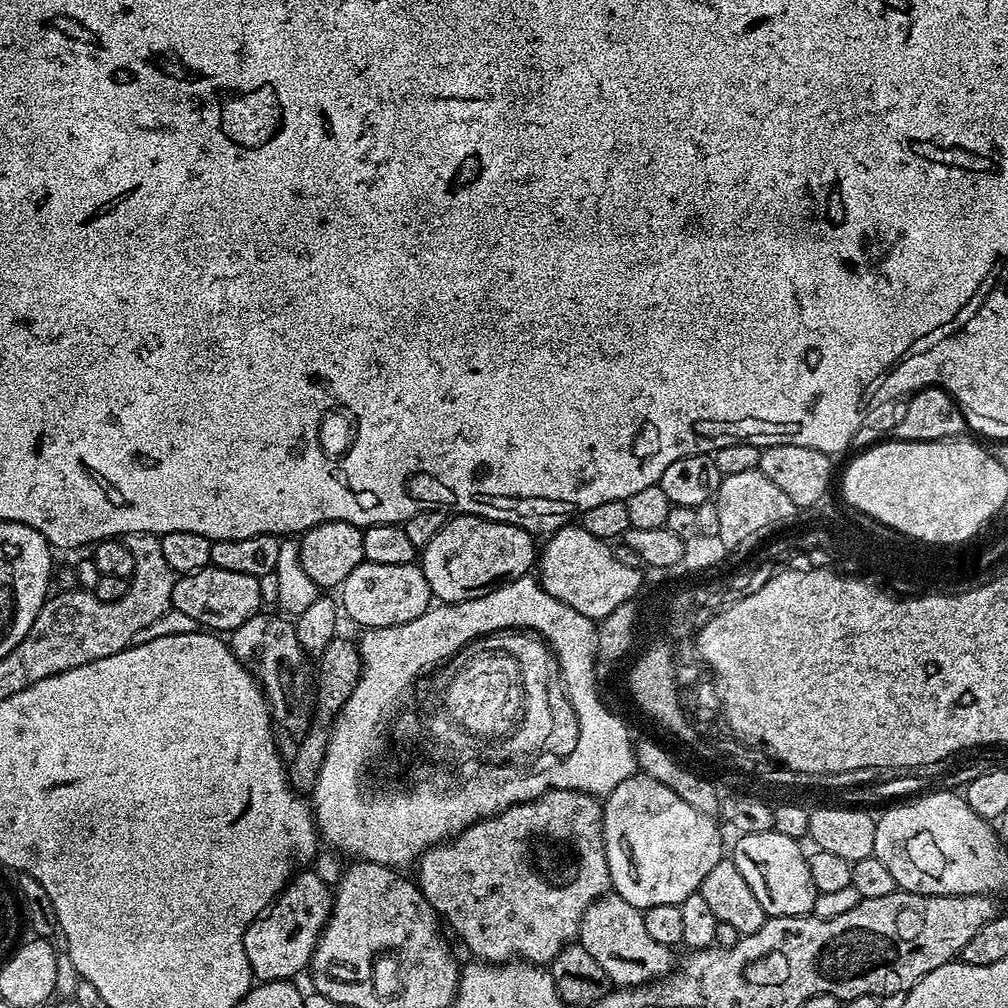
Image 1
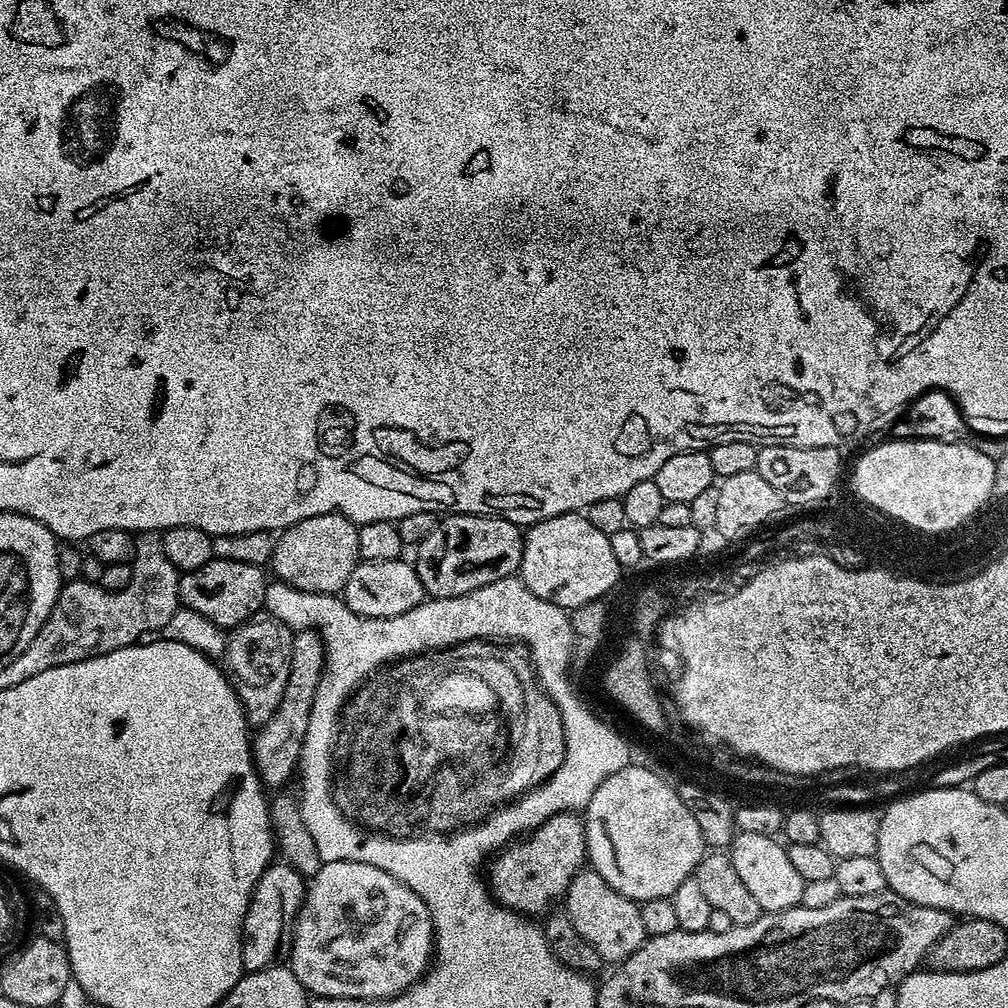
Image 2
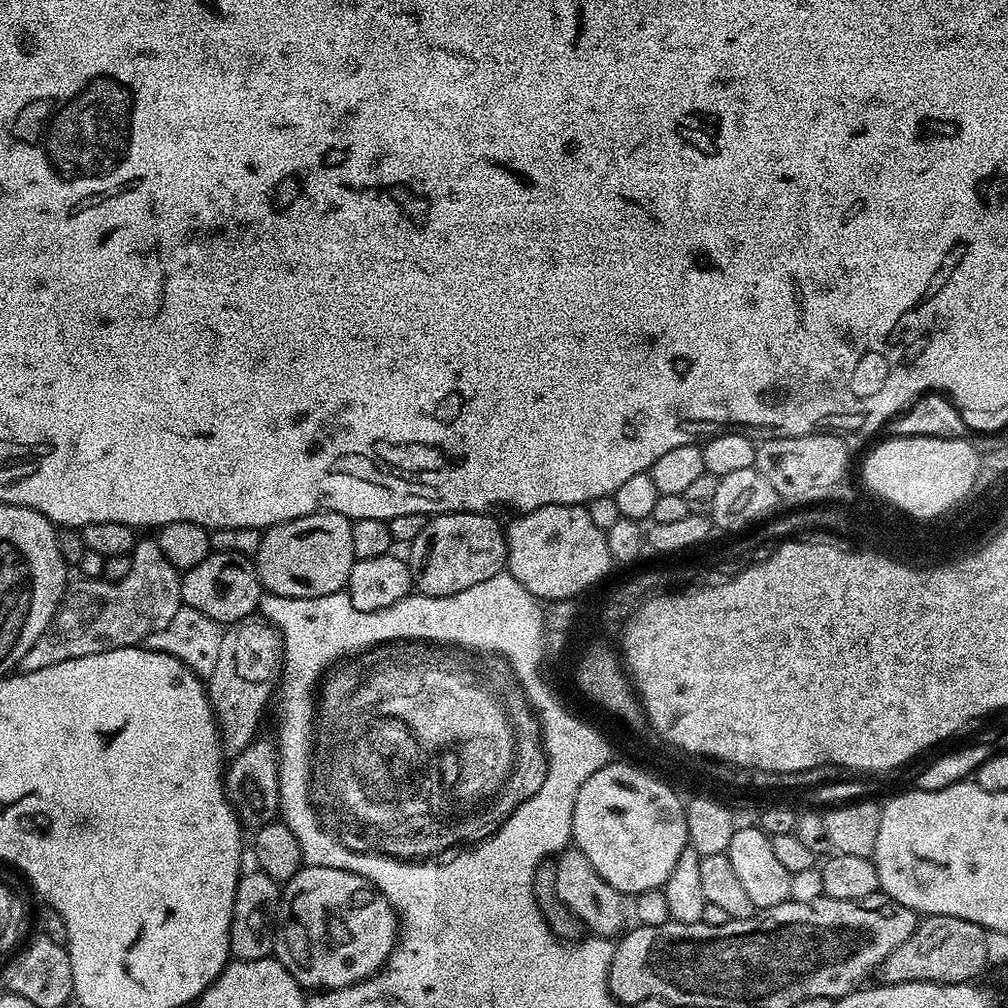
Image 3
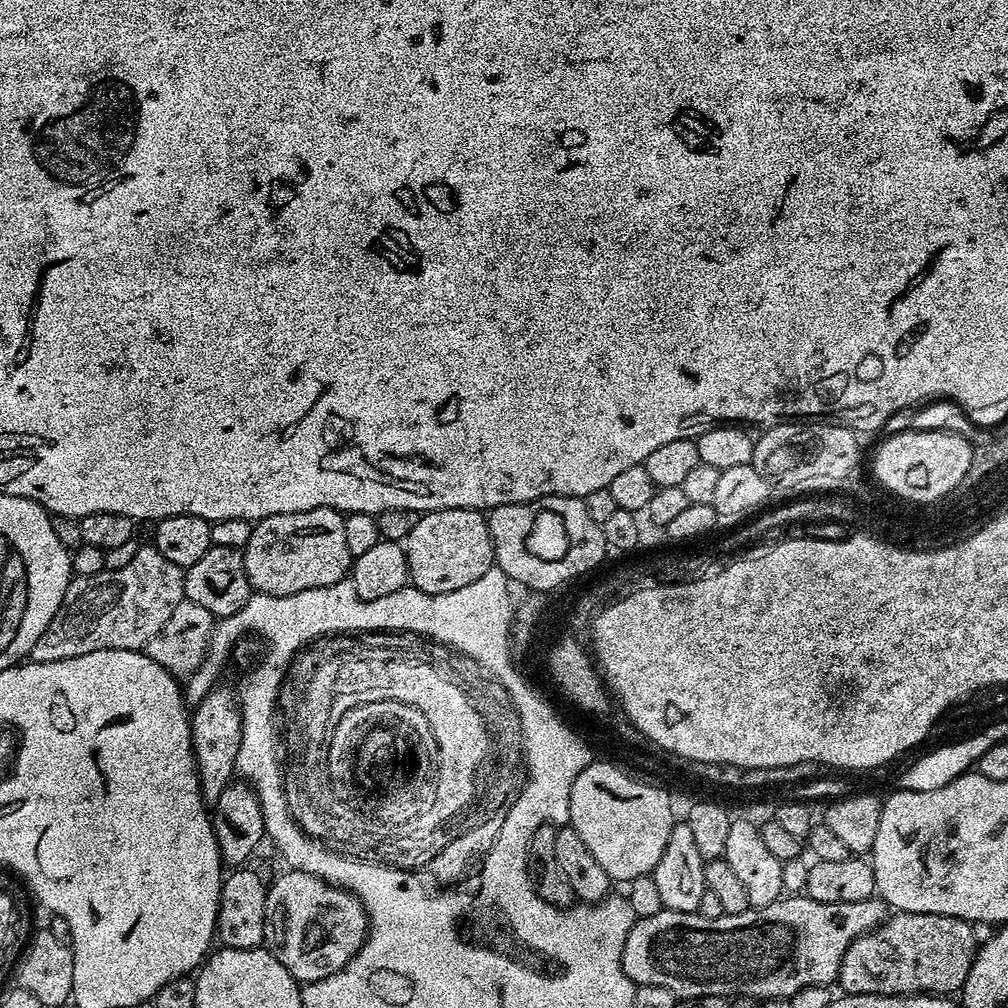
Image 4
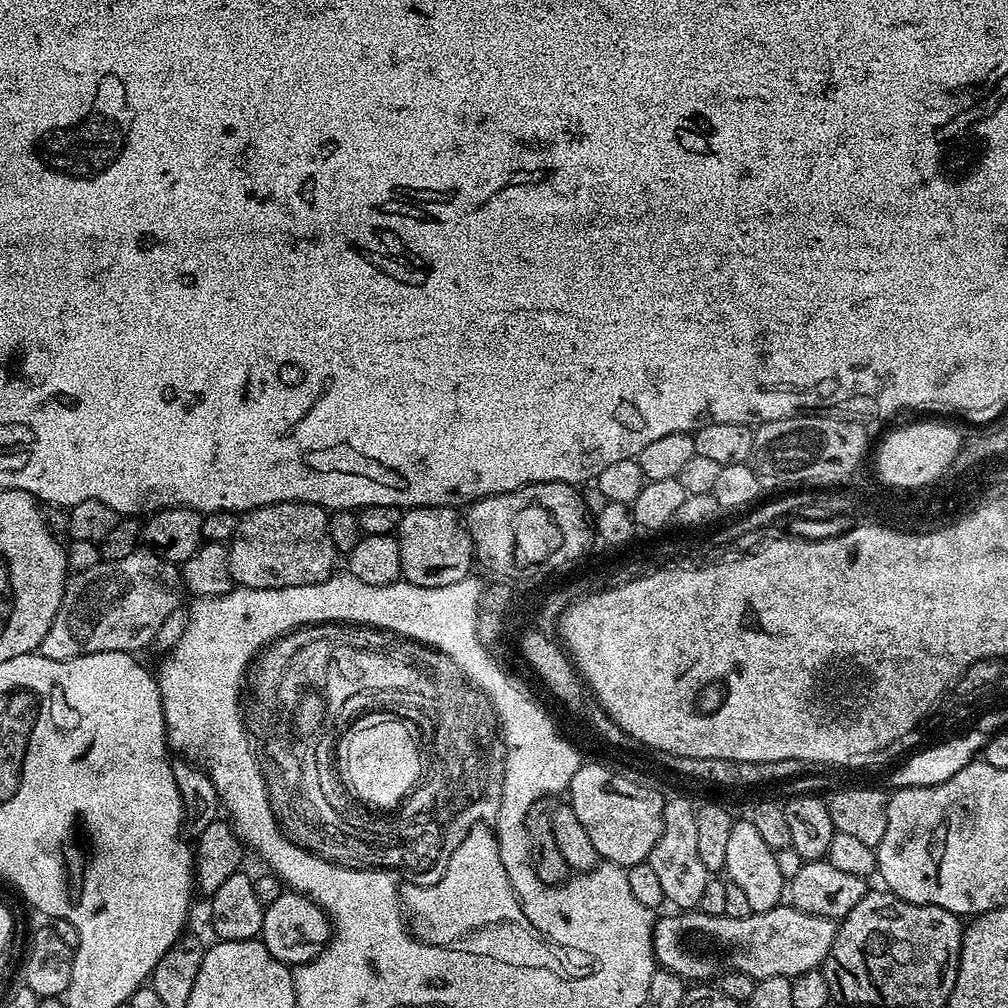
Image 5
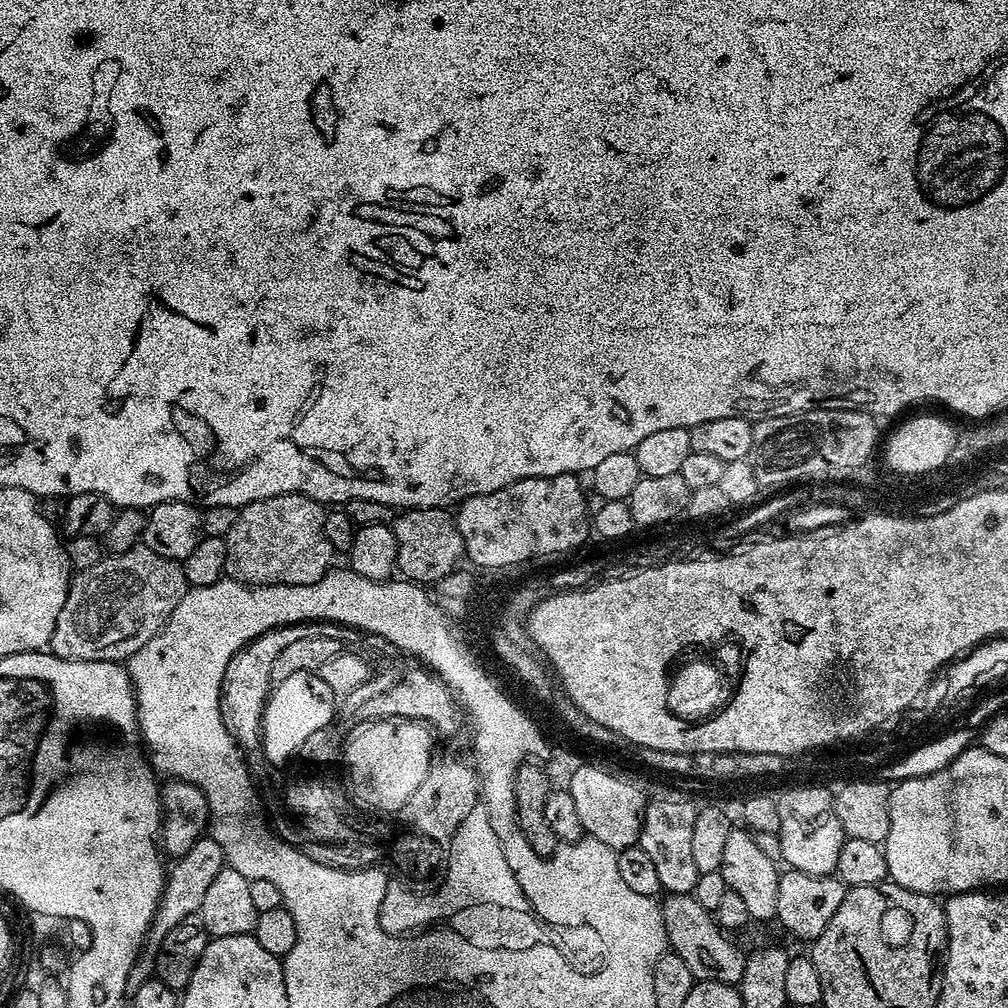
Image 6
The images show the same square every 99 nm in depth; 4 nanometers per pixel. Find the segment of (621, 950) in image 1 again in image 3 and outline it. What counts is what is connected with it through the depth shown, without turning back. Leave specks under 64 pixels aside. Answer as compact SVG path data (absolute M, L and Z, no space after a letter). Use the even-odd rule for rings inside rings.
M569 846L560 857L555 857L554 863L558 898L562 898L566 906L570 906L570 910L582 921L585 929L597 937L619 937L626 928L626 900L622 893L614 886L610 886L610 882L606 882L606 878L602 878L602 874L594 870L590 858L586 858L586 854L582 854L575 846Z

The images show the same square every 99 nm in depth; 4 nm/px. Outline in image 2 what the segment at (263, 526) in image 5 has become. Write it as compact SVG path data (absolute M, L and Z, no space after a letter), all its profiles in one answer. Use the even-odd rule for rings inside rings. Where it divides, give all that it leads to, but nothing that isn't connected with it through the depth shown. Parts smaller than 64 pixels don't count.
M339 512L306 518L292 524L275 537L275 542L276 549L270 561L271 575L279 583L289 584L303 592L339 593L346 578L350 578L357 564L361 563L358 527Z

